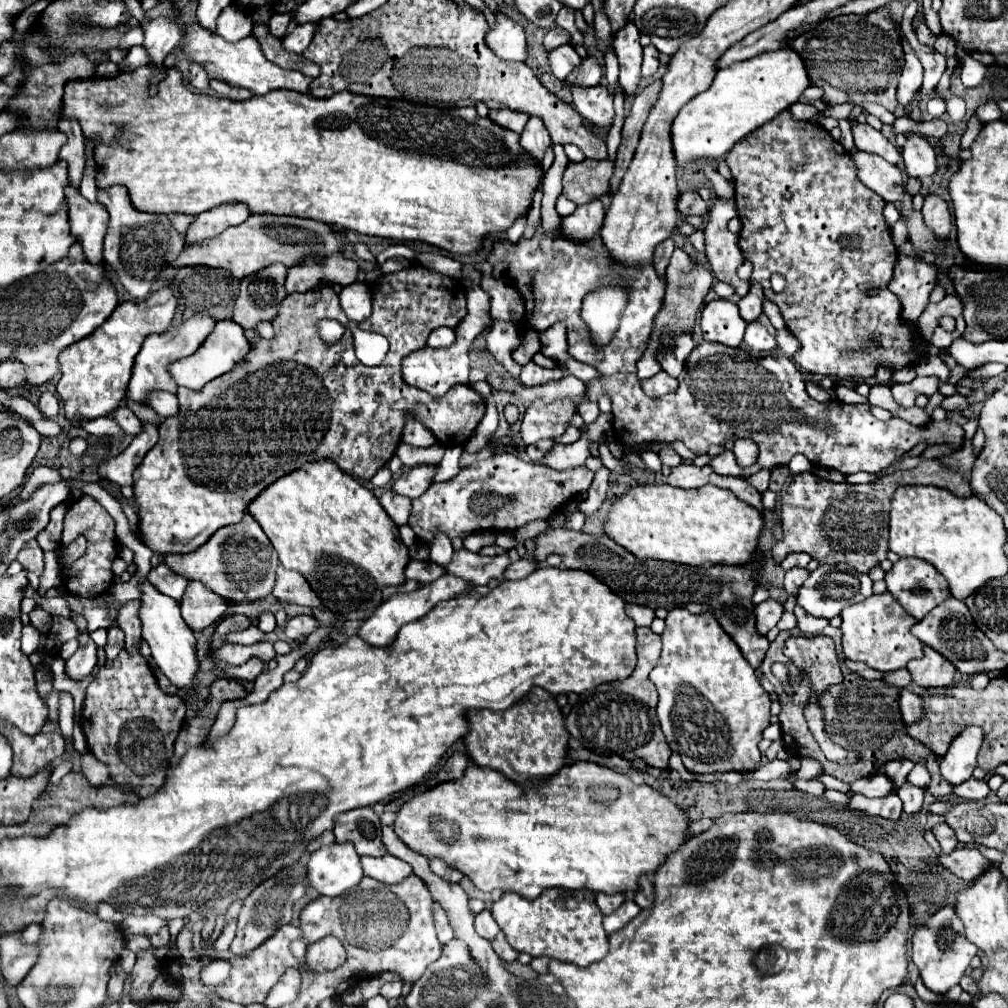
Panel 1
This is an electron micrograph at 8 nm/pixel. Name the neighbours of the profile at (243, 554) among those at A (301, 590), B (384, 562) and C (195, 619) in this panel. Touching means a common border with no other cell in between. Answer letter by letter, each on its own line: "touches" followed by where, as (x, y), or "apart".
A: touches (275, 578)
B: touches (265, 534)
C: touches (211, 590)

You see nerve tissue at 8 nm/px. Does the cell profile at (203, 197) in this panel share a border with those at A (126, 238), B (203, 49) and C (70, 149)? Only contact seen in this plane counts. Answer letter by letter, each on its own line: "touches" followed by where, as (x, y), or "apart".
A: touches (130, 200)
B: touches (281, 88)
C: touches (79, 125)

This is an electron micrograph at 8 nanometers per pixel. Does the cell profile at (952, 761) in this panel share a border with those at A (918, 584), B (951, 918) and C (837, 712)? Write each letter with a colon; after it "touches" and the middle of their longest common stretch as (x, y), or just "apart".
A: apart
B: apart
C: touches (942, 773)

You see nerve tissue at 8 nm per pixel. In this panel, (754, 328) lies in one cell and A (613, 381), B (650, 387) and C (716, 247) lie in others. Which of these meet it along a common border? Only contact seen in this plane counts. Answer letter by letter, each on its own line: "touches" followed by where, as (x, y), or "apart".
A: touches (762, 353)
B: apart
C: apart

